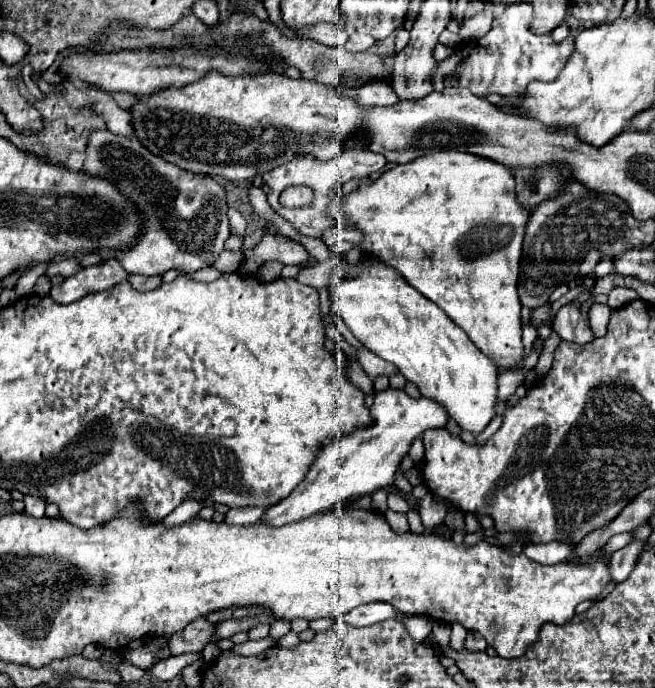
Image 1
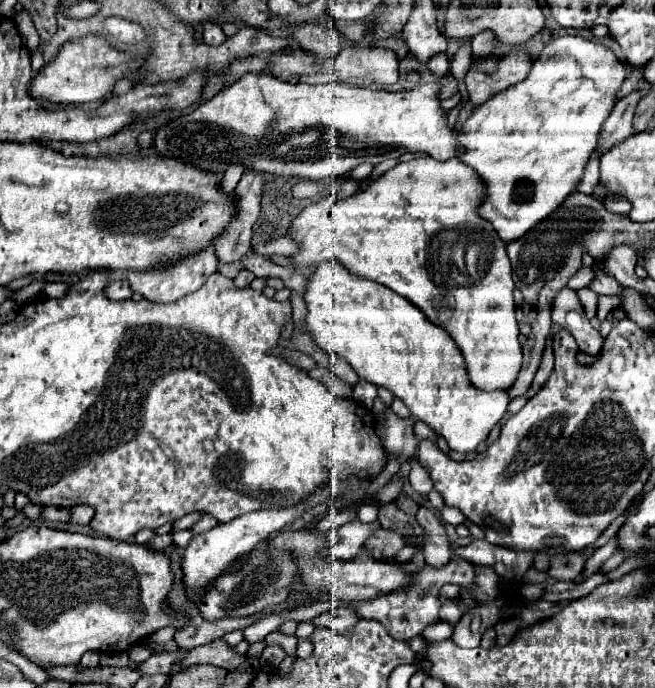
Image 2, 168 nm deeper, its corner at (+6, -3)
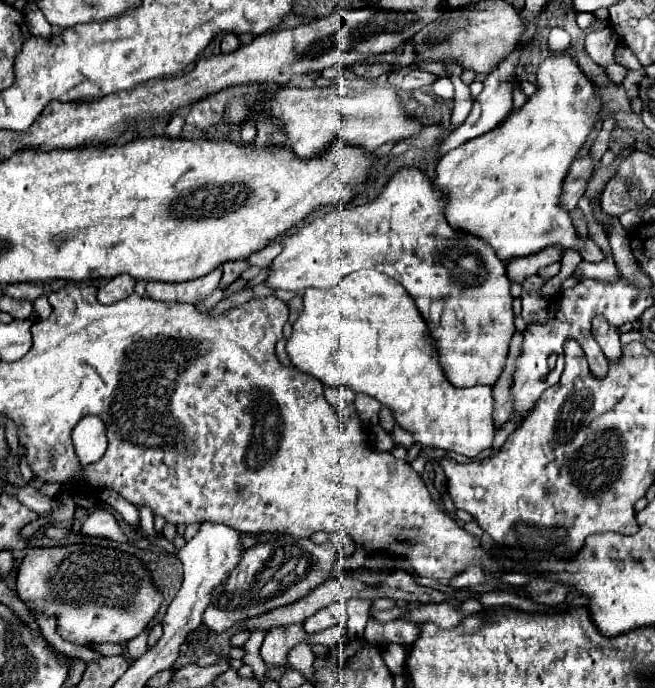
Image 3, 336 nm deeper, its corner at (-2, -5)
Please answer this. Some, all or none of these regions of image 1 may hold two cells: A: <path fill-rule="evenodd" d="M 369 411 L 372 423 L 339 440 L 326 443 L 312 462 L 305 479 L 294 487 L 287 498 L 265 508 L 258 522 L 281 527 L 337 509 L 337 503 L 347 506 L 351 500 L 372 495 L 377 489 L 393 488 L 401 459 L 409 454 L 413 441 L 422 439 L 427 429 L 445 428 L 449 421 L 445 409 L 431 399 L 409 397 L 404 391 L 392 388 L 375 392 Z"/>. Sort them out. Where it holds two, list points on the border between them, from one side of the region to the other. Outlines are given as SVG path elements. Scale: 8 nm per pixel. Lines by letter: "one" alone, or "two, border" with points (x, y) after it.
A: one

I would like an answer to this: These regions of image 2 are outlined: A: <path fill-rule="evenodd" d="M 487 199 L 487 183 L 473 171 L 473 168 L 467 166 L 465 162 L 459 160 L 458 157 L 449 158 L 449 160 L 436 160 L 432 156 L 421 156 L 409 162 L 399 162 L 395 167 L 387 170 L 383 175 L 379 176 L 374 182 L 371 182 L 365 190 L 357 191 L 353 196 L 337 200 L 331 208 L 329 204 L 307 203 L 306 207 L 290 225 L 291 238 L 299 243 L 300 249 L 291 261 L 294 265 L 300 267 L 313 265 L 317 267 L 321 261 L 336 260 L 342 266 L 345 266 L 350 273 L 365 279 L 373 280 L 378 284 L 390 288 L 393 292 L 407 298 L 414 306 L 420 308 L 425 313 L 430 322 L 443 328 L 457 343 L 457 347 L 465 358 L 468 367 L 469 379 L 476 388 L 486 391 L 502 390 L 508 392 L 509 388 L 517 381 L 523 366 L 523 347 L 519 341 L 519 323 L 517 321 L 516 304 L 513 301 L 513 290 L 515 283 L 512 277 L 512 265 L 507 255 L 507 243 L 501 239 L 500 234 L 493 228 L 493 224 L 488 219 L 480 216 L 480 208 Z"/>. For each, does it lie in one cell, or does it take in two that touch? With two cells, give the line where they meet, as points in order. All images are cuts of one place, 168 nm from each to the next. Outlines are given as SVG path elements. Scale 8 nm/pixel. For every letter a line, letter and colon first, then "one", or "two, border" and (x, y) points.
A: one

